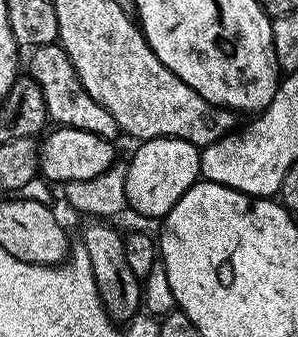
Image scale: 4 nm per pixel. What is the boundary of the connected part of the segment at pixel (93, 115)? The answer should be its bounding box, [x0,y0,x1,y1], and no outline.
[29,44,121,140]

